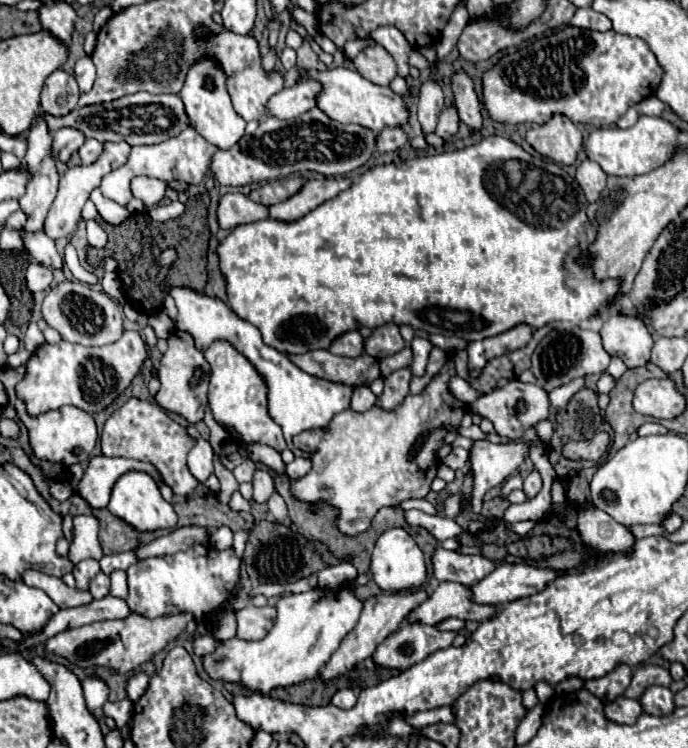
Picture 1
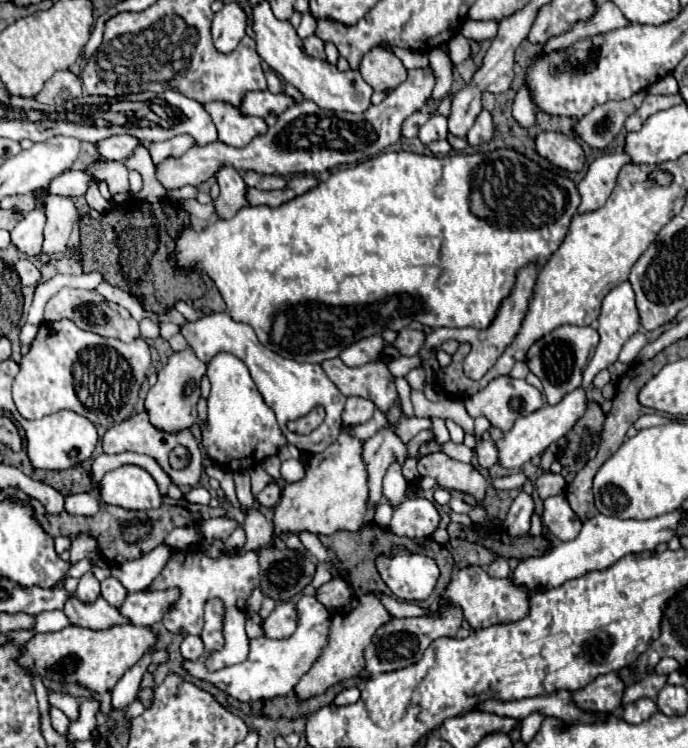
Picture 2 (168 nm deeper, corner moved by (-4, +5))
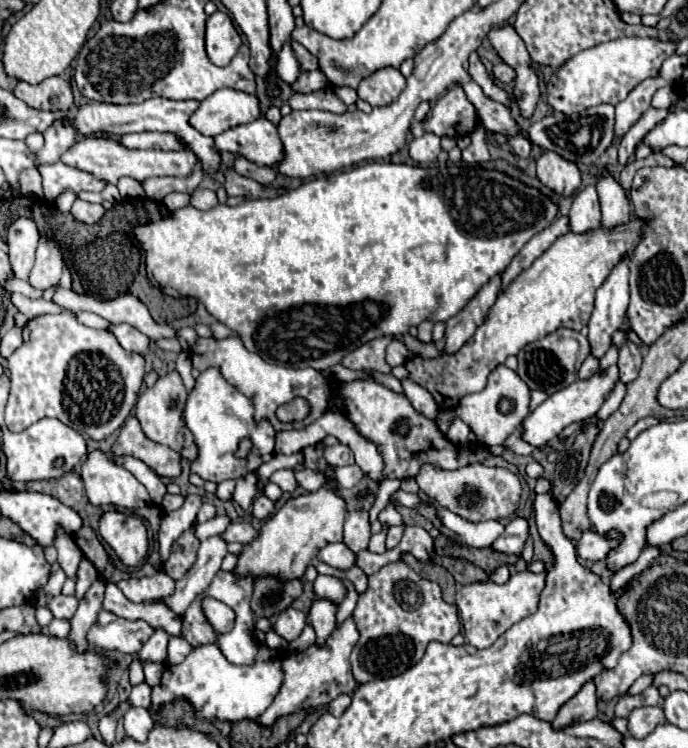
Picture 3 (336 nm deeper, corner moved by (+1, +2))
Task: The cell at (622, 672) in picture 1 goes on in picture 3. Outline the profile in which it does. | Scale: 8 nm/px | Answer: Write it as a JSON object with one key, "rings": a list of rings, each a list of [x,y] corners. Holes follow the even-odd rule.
{"rings":[[[586,682],[576,694],[576,698],[570,698],[558,712],[558,716],[552,720],[554,728],[564,728],[572,722],[584,722],[584,720],[594,720],[598,716],[596,708],[598,696],[596,696],[596,686],[594,682]]]}

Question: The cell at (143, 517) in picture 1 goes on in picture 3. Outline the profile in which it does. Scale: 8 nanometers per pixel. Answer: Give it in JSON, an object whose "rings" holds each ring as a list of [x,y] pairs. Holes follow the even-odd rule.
{"rings":[[[96,450],[90,452],[82,466],[82,480],[88,500],[94,506],[112,504],[116,508],[140,508],[150,504],[150,494],[134,474],[116,466],[110,456]]]}

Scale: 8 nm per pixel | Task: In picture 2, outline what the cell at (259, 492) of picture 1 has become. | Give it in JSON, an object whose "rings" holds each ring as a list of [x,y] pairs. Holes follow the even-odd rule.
{"rings":[[[271,483],[269,487],[265,487],[259,495],[257,495],[257,501],[263,505],[263,507],[275,507],[279,503],[279,497],[281,497],[281,489],[277,487],[277,483]]]}

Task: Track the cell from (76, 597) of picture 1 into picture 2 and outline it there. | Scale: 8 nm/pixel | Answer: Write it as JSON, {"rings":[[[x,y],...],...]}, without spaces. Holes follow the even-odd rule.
{"rings":[[[71,597],[65,603],[63,611],[71,625],[93,629],[93,631],[131,623],[125,615],[121,615],[115,607],[111,607],[103,597],[99,597],[97,603],[89,603],[89,607],[85,607],[85,603],[81,603],[77,597]]]}

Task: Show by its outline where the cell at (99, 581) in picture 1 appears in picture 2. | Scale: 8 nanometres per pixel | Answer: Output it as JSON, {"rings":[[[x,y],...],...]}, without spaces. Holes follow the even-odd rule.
{"rings":[[[109,577],[109,579],[105,579],[103,583],[101,583],[101,597],[109,603],[109,605],[113,605],[113,607],[121,607],[123,605],[123,601],[125,601],[125,597],[127,597],[127,589],[115,579],[115,577]]]}

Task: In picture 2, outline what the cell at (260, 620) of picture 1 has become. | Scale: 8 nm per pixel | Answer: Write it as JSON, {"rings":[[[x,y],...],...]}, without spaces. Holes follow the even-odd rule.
{"rings":[[[279,603],[273,613],[263,621],[265,635],[271,639],[287,639],[297,629],[297,609],[289,603]]]}

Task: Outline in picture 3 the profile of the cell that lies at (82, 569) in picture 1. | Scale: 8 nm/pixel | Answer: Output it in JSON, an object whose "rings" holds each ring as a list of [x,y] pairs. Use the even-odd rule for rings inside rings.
{"rings":[[[102,580],[92,582],[92,586],[88,588],[88,594],[84,594],[84,598],[82,598],[80,604],[78,604],[76,614],[74,614],[72,620],[70,620],[72,630],[70,630],[70,636],[68,636],[68,638],[76,644],[78,650],[86,650],[86,648],[88,648],[86,632],[88,632],[88,628],[96,622],[96,614],[98,614],[98,610],[102,608],[104,586],[106,586],[106,584],[104,584]]]}

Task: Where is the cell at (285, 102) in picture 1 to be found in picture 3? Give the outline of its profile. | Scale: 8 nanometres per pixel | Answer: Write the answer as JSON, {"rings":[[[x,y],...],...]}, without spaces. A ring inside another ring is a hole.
{"rings":[[[222,88],[200,102],[200,108],[192,114],[190,124],[206,136],[216,136],[238,124],[254,122],[260,116],[260,102],[254,94]]]}

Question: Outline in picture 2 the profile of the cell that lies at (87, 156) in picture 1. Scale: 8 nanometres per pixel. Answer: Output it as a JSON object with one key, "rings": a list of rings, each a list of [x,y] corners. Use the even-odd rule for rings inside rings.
{"rings":[[[115,135],[115,137],[109,137],[109,139],[103,139],[99,145],[99,153],[103,159],[107,161],[125,161],[133,155],[133,151],[141,145],[143,141],[139,141],[137,137],[133,135]]]}

